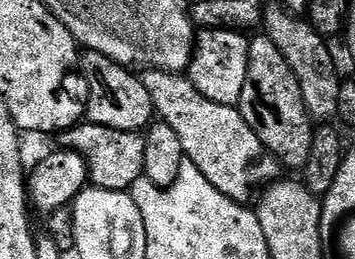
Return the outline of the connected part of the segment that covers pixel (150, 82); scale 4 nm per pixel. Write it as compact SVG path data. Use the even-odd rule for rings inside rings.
M149 70L144 73L143 79L151 94L154 113L165 124L171 126L175 134L179 134L179 140L183 142L185 158L190 159L203 172L205 178L227 197L248 205L262 189L282 175L282 165L265 149L263 142L259 142L259 134L255 134L251 126L247 126L240 107L223 106L219 102L211 102L211 98L203 98L203 94L195 90L195 86L185 74Z

